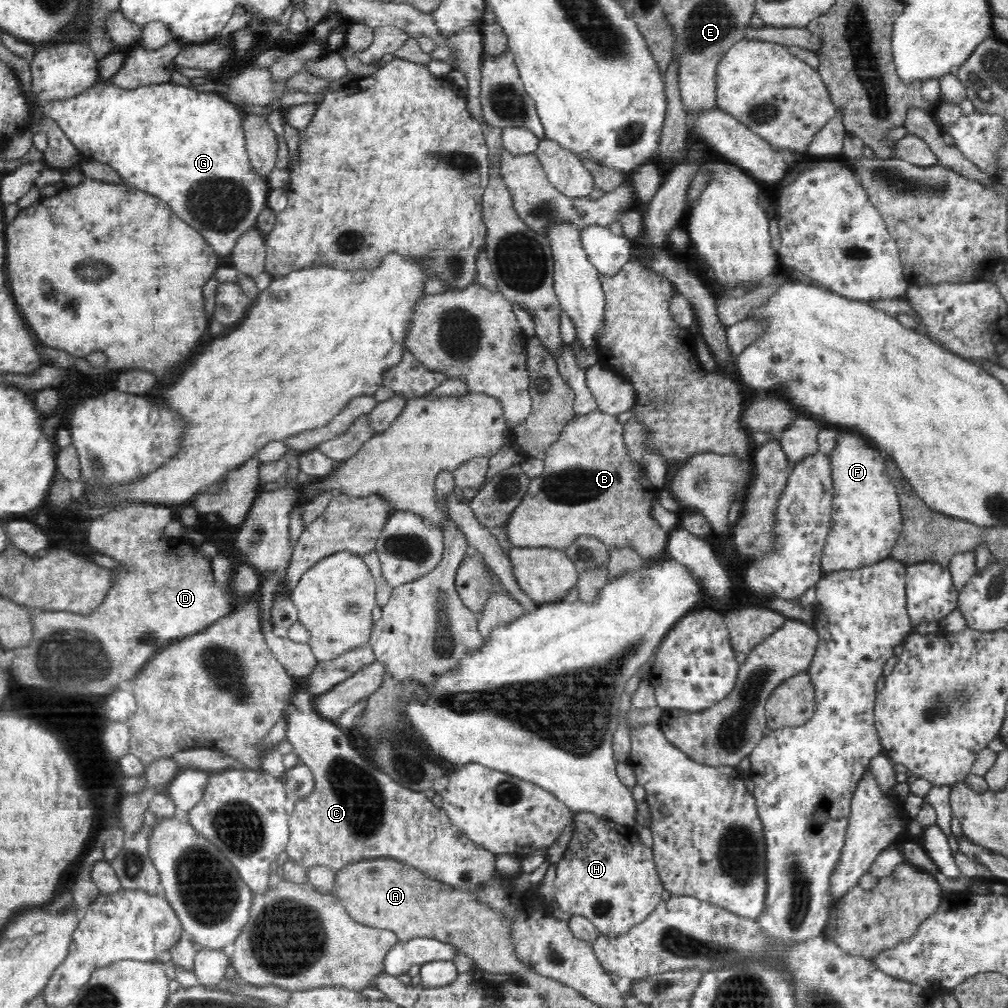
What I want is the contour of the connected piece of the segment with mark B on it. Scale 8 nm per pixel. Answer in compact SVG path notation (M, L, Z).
M594 410L584 415L575 415L572 420L568 421L568 424L562 429L558 440L552 443L545 452L545 457L543 458L543 473L531 479L528 485L528 492L524 494L522 502L516 506L514 514L510 515L508 522L506 522L506 525L508 525L506 526L506 531L508 531L508 539L510 539L509 543L512 547L548 547L564 550L566 547L570 546L578 536L592 536L593 538L598 538L602 543L608 546L608 548L630 545L630 547L636 549L638 555L647 562L667 557L667 542L670 534L668 531L662 529L662 527L656 523L655 518L652 517L652 511L655 510L656 499L660 498L660 488L648 480L648 477L644 474L644 470L641 470L640 466L637 466L636 462L633 462L632 455L628 454L628 450L625 450L624 432L625 425L622 425L618 421L616 415L598 410Z

